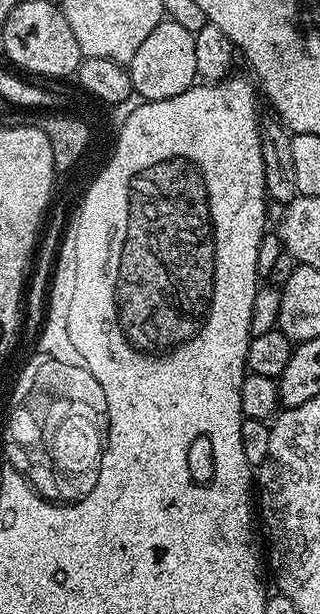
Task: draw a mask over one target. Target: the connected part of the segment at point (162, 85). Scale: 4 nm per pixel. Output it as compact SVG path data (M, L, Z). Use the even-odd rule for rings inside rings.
M167 20L160 22L126 65L135 97L145 102L157 102L170 100L190 89L197 81L194 68L195 39L196 35L186 32L186 28L181 28L178 24Z

